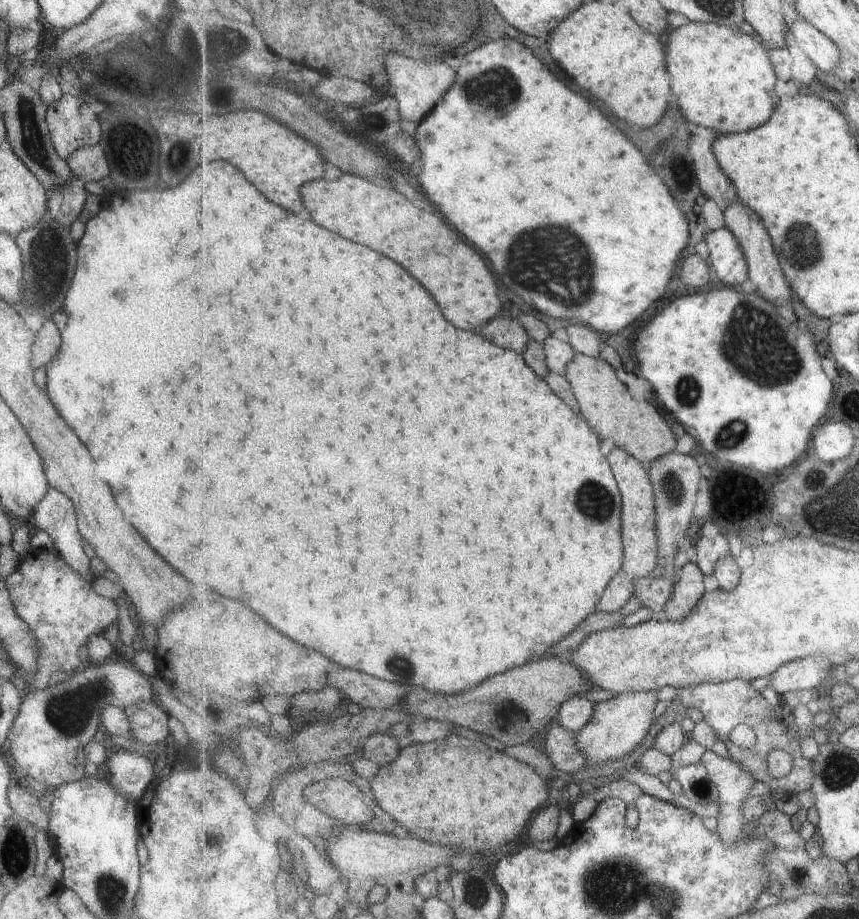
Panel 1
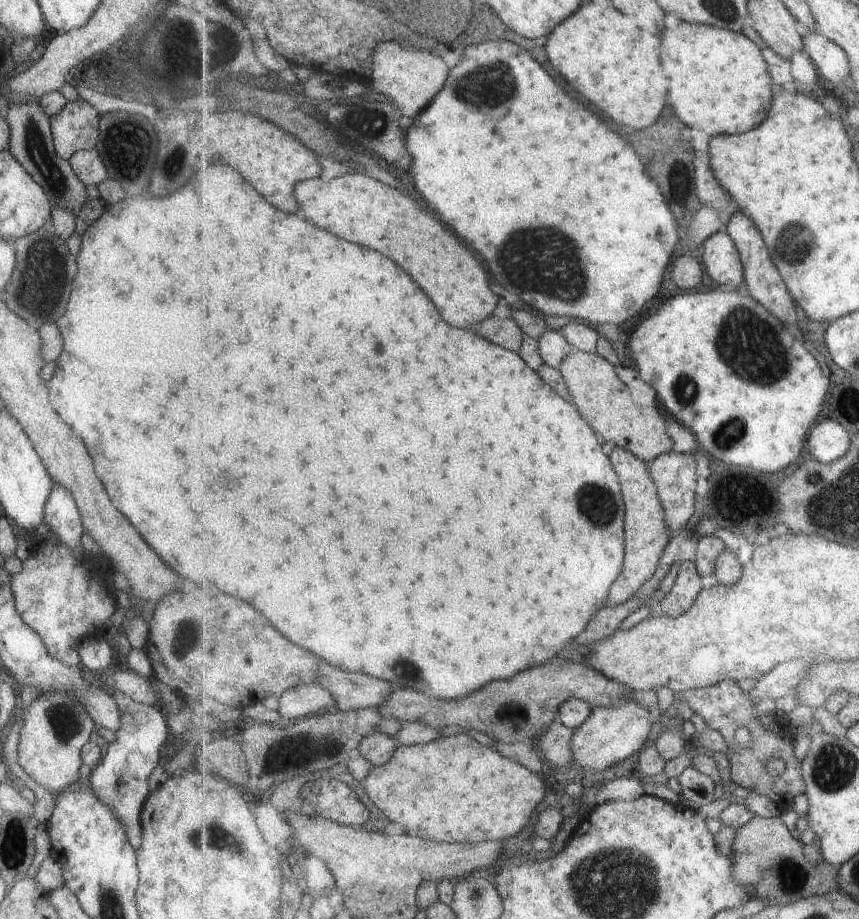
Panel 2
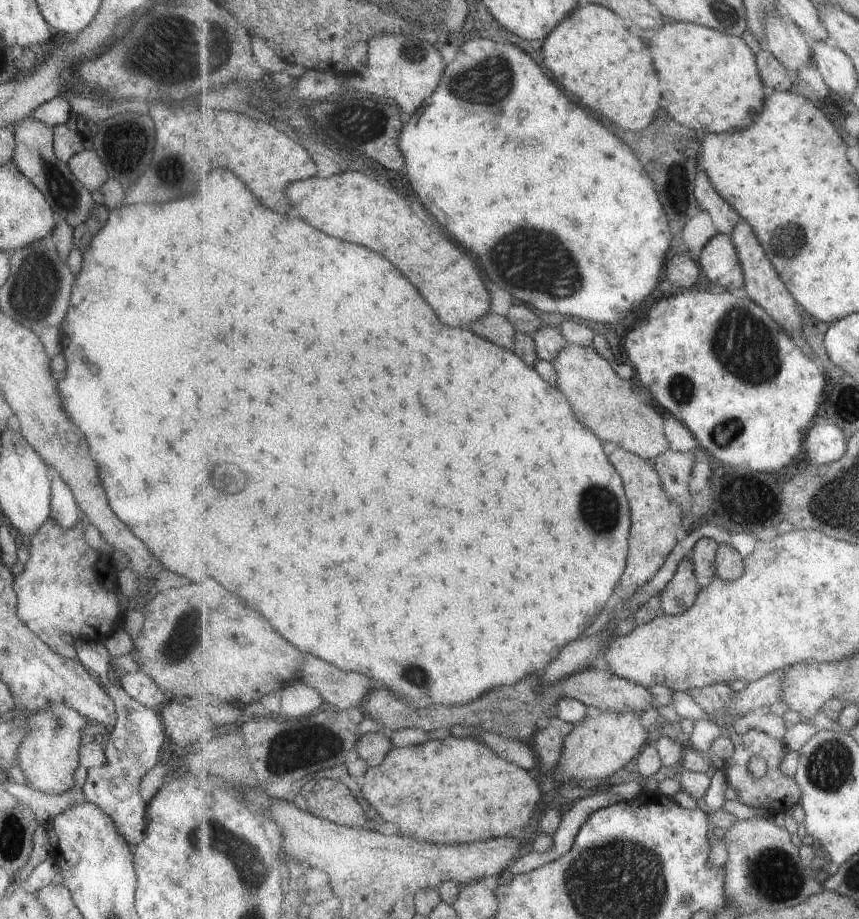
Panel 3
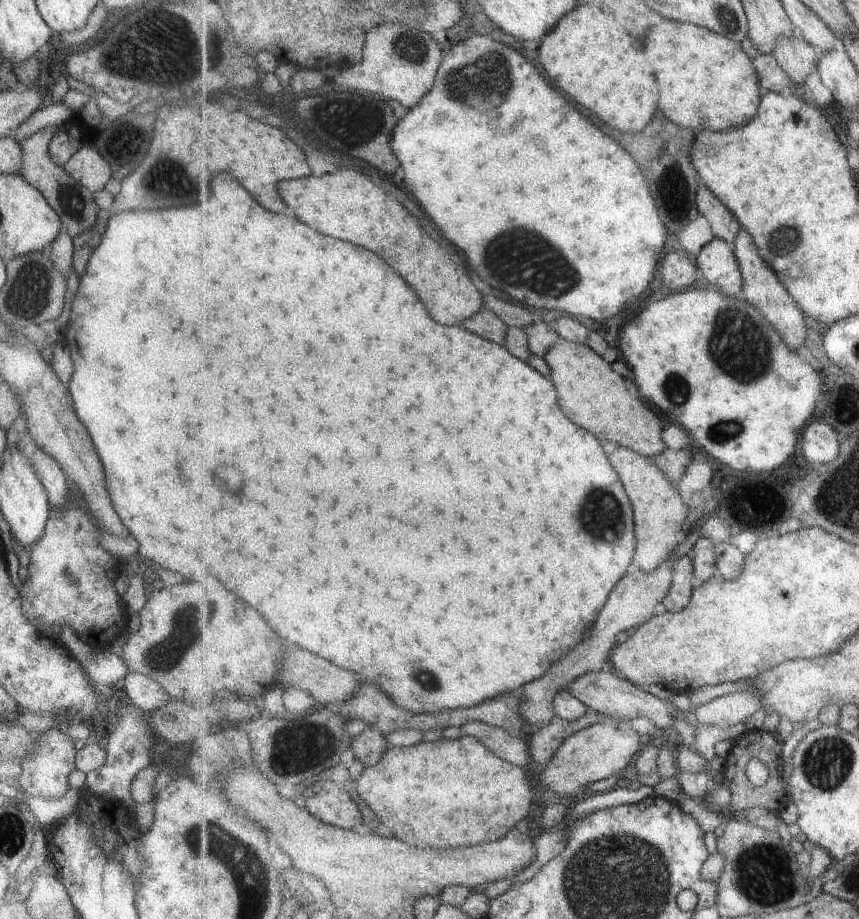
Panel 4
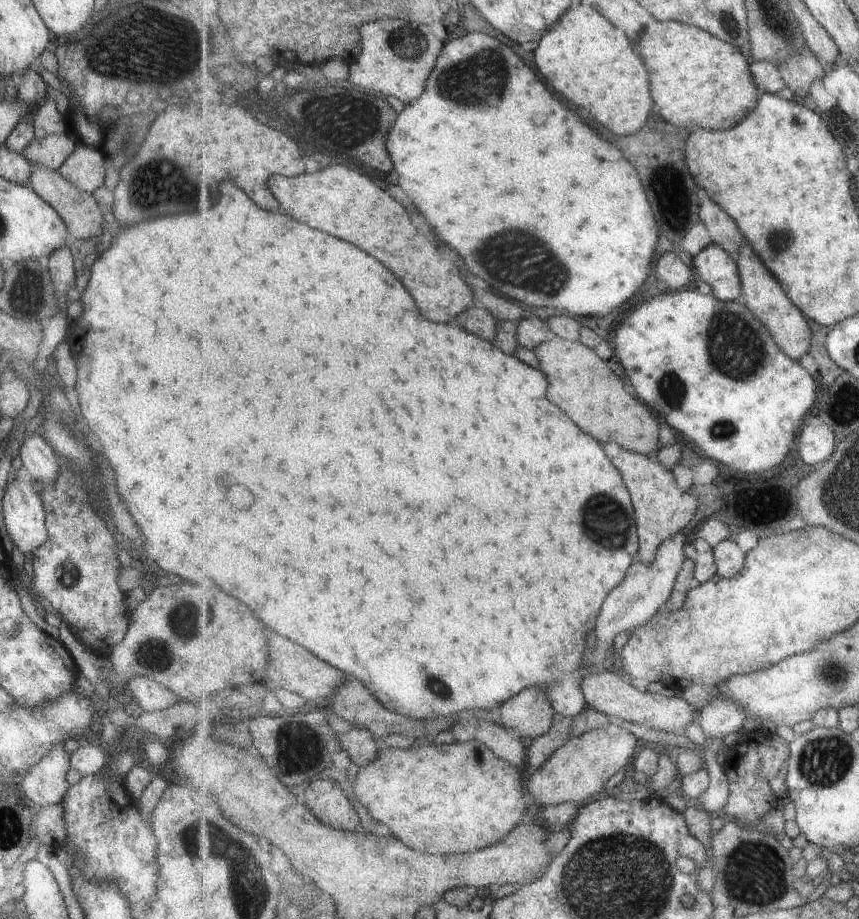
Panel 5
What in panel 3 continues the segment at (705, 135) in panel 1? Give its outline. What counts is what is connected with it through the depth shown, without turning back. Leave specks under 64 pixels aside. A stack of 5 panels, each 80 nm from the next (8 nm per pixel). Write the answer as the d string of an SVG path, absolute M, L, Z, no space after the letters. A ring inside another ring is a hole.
M701 168L696 178L695 194L701 210L711 215L719 234L731 237L742 218L735 207L716 191L708 174Z

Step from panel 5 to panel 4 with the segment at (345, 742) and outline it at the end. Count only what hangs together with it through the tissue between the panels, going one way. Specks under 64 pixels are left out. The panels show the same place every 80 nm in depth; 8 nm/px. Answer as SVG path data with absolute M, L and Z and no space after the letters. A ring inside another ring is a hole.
M375 726L365 728L352 740L352 750L365 768L379 764L388 748L386 736Z

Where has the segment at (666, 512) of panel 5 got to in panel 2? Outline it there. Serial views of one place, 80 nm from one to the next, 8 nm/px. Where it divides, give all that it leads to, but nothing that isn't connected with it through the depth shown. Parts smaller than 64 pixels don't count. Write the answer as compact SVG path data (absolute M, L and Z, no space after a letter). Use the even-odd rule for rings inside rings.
M614 448L611 451L613 468L620 477L622 493L627 504L627 536L625 566L620 577L613 583L609 598L605 606L617 606L627 600L631 600L641 590L641 586L651 580L657 570L661 556L665 554L665 548L670 541L670 530L666 521L666 512L662 505L660 495L656 487L656 481L652 477L649 465L643 462L637 455L626 451L624 448Z

